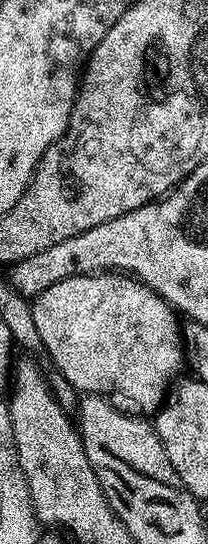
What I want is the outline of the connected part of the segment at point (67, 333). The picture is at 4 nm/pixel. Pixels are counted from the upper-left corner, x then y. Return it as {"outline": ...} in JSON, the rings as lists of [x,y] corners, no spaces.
{"outline":[[[99,274],[97,276],[69,276],[64,278],[64,282],[56,282],[56,286],[48,286],[39,296],[32,300],[32,318],[36,322],[36,330],[40,330],[40,338],[45,355],[50,355],[50,360],[55,364],[57,375],[63,376],[68,381],[74,391],[79,394],[97,394],[107,398],[113,397],[113,392],[118,396],[123,396],[130,404],[135,404],[138,409],[146,414],[157,413],[162,406],[162,401],[168,395],[168,387],[175,379],[181,368],[184,368],[184,345],[180,337],[179,321],[174,321],[176,317],[175,309],[171,308],[162,297],[147,288],[141,281],[131,278],[126,274]]]}

